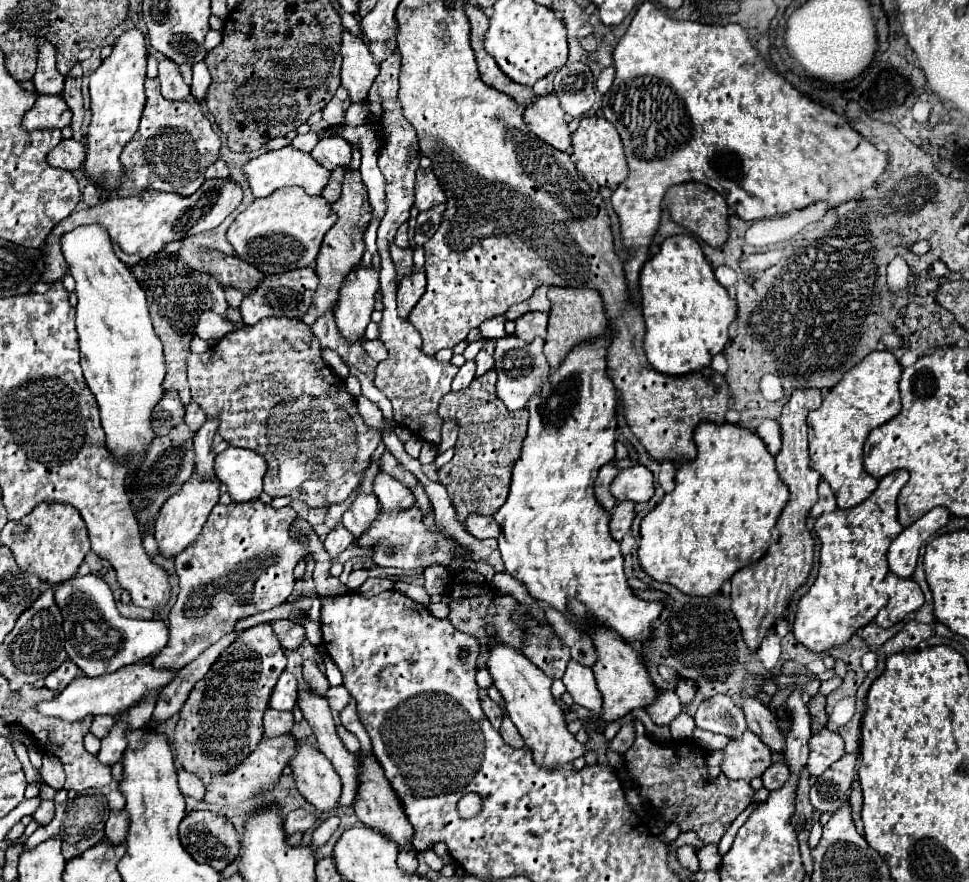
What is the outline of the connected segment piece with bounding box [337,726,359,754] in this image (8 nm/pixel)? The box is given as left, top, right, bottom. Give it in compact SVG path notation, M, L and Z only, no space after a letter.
M337 726L337 734L341 736L341 740L343 740L343 744L349 752L353 752L353 754L359 752L359 740L357 740L355 734L351 734L345 726Z

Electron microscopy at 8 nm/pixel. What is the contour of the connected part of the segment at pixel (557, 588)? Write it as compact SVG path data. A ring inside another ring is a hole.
M601 338L601 340L593 340L593 342L587 342L587 344L579 344L573 348L573 352L569 352L569 356L565 358L565 362L561 364L561 368L557 372L553 372L547 380L547 384L543 386L541 394L539 396L533 396L527 404L527 410L529 410L529 430L527 430L527 436L523 440L523 452L515 464L515 470L513 470L513 478L511 478L511 490L509 490L509 498L507 502L495 512L495 520L501 524L501 538L499 538L499 552L501 552L501 558L503 558L503 564L505 564L505 570L515 578L519 580L527 592L535 598L535 600L541 600L545 602L547 606L555 608L559 614L563 614L567 618L569 624L573 624L583 636L587 636L589 628L609 628L613 630L619 638L623 638L627 644L631 642L637 642L637 644L645 644L649 642L649 636L653 632L653 620L659 618L659 614L663 612L663 602L661 600L643 600L639 598L631 586L627 584L627 578L625 578L625 572L623 572L623 556L619 552L619 542L611 538L609 534L609 512L605 512L597 500L595 500L595 494L593 494L593 482L595 482L595 476L597 476L597 470L611 462L615 458L615 388L607 376L607 370L605 370L605 354L607 354L607 338ZM569 600L579 600L585 604L587 608L587 616L591 620L591 624L585 624L583 618L577 618L575 614L569 612Z

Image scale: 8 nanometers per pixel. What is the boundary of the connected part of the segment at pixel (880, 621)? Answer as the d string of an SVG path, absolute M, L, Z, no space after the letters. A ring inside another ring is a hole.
M889 572L885 578L885 584L889 584L889 588L887 588L889 602L875 616L875 624L881 628L889 628L889 626L901 622L909 612L919 610L925 602L919 584L911 578L901 578L901 576Z

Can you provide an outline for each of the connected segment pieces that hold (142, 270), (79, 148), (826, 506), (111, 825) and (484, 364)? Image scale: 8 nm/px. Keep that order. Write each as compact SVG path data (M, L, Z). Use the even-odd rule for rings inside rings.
M165 252L149 256L131 266L133 276L147 294L153 328L165 348L167 376L163 380L163 388L175 390L185 406L191 402L187 382L187 362L185 362L189 356L189 340L195 334L195 322L199 314L211 308L211 294L207 294L207 280L199 280L201 274L195 272L193 268L195 266L183 262L179 254L165 254Z
M73 138L57 144L51 150L51 154L47 156L49 166L57 166L57 168L65 168L65 170L79 168L83 160L85 160L85 146Z
M821 480L821 482L819 482L819 500L817 500L817 504L811 508L809 514L811 514L813 518L817 518L819 514L831 512L833 508L837 508L835 494L833 494L833 490L829 488L829 484L827 484L825 480Z
M125 812L111 814L105 824L105 842L121 844L125 840Z
M491 340L491 342L487 342L487 344L483 346L483 350L477 354L477 358L475 358L477 376L481 376L481 374L485 374L487 370L493 368L493 350L495 350L495 346L493 346L493 340Z

